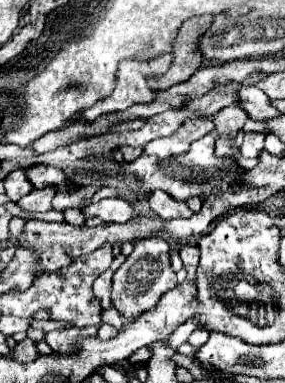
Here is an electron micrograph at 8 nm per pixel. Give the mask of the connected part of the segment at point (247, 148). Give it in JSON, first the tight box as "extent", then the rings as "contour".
{"extent":[240,133,264,157],"contour":[[[244,133],[244,143],[240,147],[240,153],[244,157],[258,157],[262,147],[264,147],[264,133]]]}

